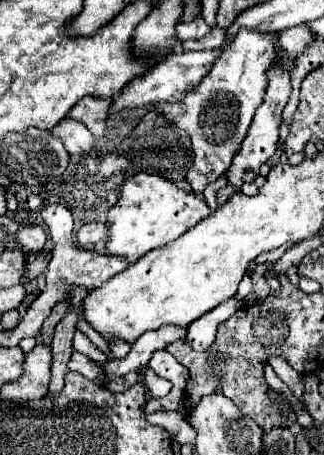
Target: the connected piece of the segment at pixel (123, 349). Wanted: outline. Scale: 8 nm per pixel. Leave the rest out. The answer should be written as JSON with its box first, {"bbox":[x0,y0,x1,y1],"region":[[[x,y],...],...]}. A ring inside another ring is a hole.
{"bbox":[108,340,131,358],"region":[[[121,340],[109,342],[108,345],[109,352],[111,352],[113,358],[123,358],[123,356],[127,356],[131,348],[130,343]]]}

